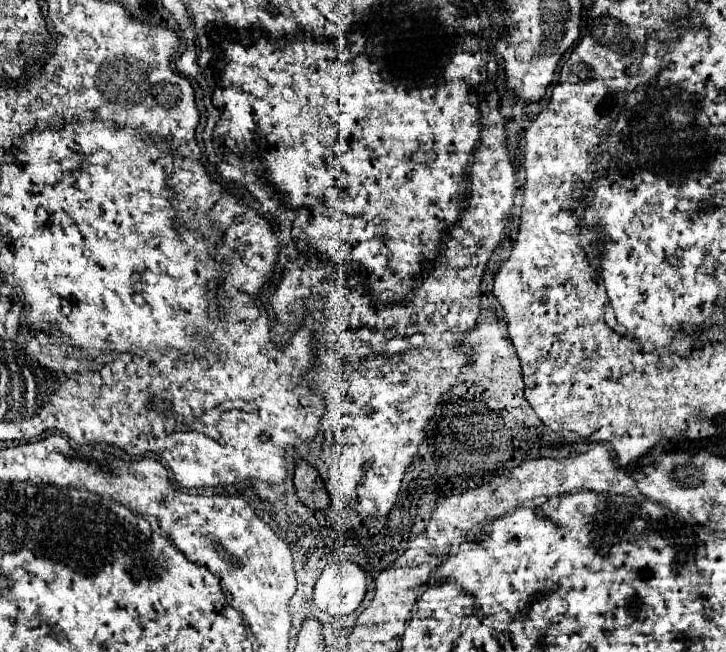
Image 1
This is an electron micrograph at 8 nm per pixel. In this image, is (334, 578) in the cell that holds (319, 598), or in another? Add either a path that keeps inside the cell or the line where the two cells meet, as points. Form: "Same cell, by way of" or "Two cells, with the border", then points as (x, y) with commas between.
Same cell, by way of (327, 588)

